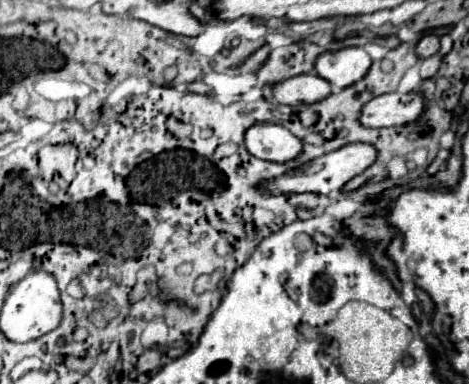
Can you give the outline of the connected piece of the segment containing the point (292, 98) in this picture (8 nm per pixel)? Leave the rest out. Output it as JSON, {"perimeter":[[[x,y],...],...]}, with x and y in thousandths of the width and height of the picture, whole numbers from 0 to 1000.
{"perimeter":[[[676,190],[633,195],[595,221],[582,221],[586,258],[603,273],[642,273],[642,268],[676,268],[710,242],[706,221],[684,206]]]}

